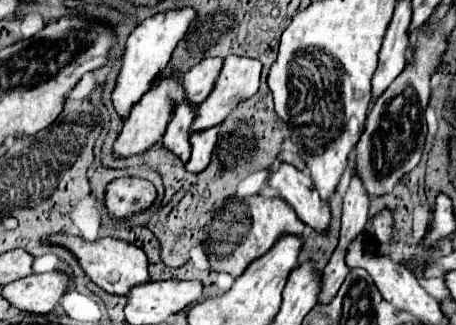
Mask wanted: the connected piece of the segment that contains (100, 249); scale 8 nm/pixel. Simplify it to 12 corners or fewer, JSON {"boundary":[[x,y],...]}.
{"boundary":[[52,236],[112,294],[150,282],[142,248],[116,238]]}

